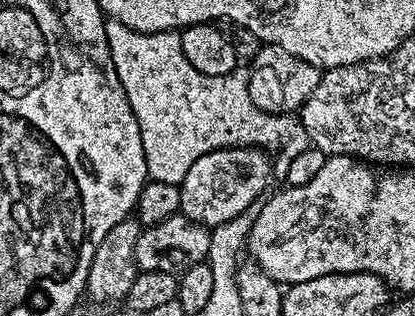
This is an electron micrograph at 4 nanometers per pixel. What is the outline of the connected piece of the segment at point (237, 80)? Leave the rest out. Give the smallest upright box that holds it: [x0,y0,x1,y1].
[104,19,309,185]

